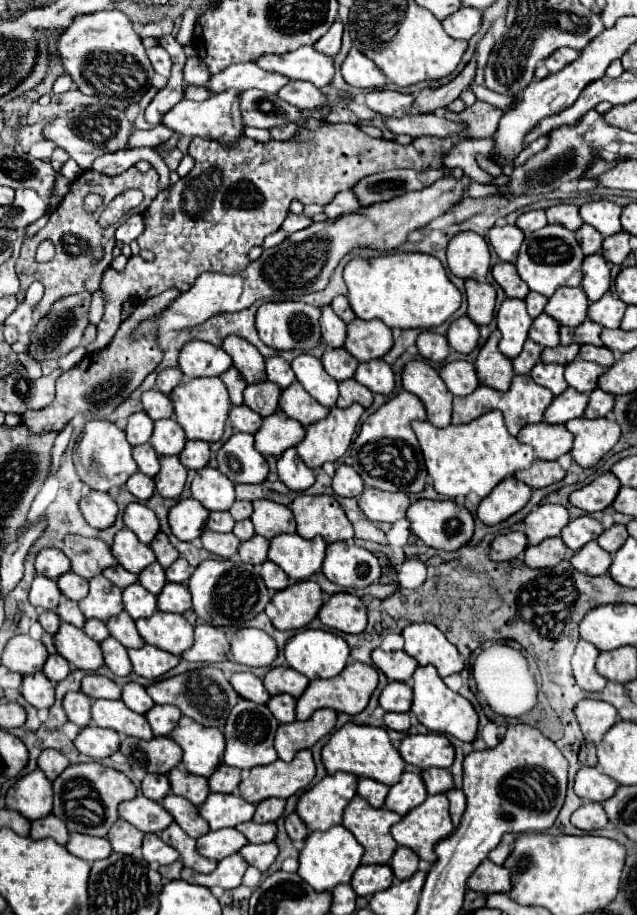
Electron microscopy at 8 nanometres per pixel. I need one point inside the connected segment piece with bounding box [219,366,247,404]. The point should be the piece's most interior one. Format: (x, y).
(233, 380)

